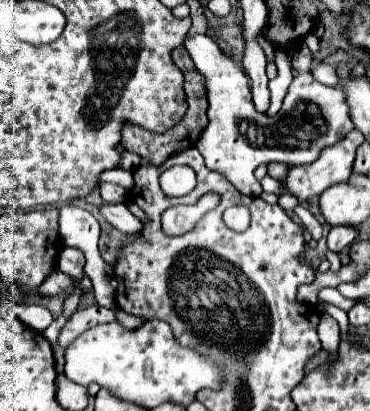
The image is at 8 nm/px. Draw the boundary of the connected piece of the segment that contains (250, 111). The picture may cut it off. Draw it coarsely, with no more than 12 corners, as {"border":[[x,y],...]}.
{"border":[[208,35],[182,45],[206,77],[196,149],[244,195],[258,165],[312,163],[354,129],[344,93],[296,75],[276,117]]}

